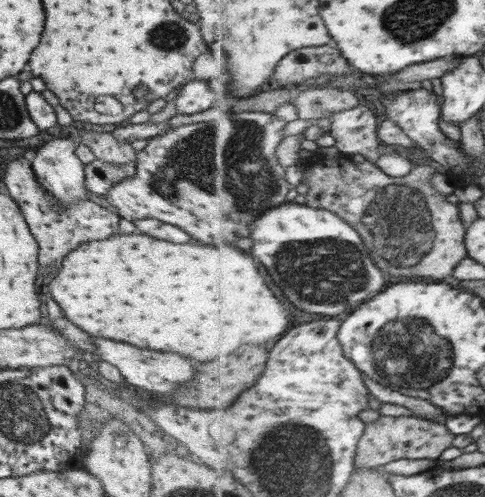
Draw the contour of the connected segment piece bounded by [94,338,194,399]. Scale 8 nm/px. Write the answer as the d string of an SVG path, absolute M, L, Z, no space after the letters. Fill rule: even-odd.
M94 338L94 344L96 344L95 353L100 356L100 360L118 368L125 378L125 387L131 390L135 387L142 388L152 394L162 394L164 399L166 394L170 396L180 386L180 382L188 382L194 376L192 362L188 358L172 354L172 352L142 350L142 348L134 348L130 344L122 344L116 340L104 340L104 338Z

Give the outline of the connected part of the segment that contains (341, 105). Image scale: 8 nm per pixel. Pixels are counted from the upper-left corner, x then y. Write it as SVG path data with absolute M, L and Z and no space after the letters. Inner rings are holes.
M306 87L294 102L300 118L331 118L333 114L358 108L362 102L354 91Z

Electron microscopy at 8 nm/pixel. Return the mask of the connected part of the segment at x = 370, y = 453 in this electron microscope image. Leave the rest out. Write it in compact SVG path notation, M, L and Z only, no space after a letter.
M382 416L377 422L368 424L367 432L359 444L358 467L386 468L392 462L402 459L440 460L452 448L456 438L447 424L439 424L434 419L421 416Z

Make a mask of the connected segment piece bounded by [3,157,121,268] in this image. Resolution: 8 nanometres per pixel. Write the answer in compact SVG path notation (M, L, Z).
M18 157L6 164L3 180L8 194L19 204L30 232L39 244L37 259L42 268L60 268L62 260L80 244L92 240L106 240L120 232L118 222L121 217L90 199L77 200L67 207L57 203L38 182L30 160L25 157Z

